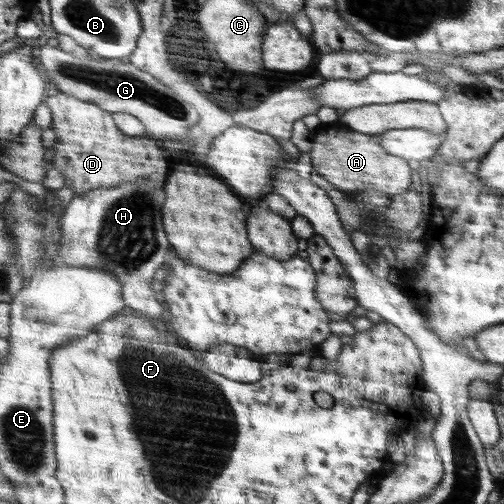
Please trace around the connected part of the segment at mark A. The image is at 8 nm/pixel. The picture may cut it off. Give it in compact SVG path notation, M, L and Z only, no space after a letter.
M340 119L334 123L320 123L311 133L311 163L316 172L340 191L373 189L384 194L406 193L412 186L412 171L408 161L388 154L377 135L364 134L349 128Z

